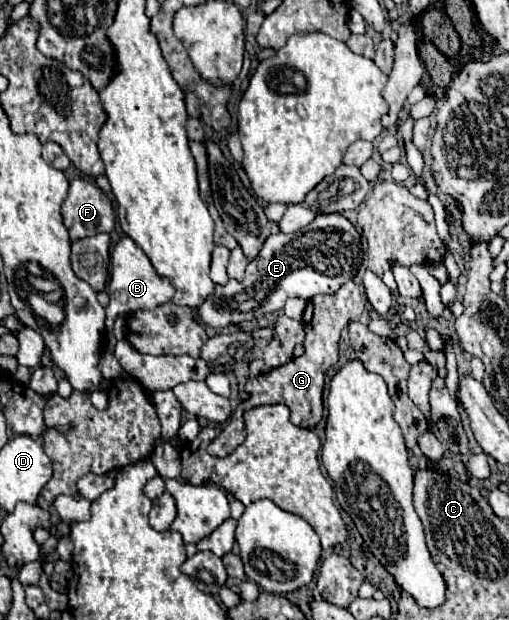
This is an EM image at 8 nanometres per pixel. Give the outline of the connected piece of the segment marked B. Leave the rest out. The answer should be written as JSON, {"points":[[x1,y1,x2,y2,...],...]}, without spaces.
{"points":[[122,237,110,253,110,281,106,291,110,298,105,319,107,331,113,330,116,317,130,315,138,309,156,309,158,305,168,303,174,297,174,285,170,283,170,279,162,279,156,273,146,253,130,237]]}

